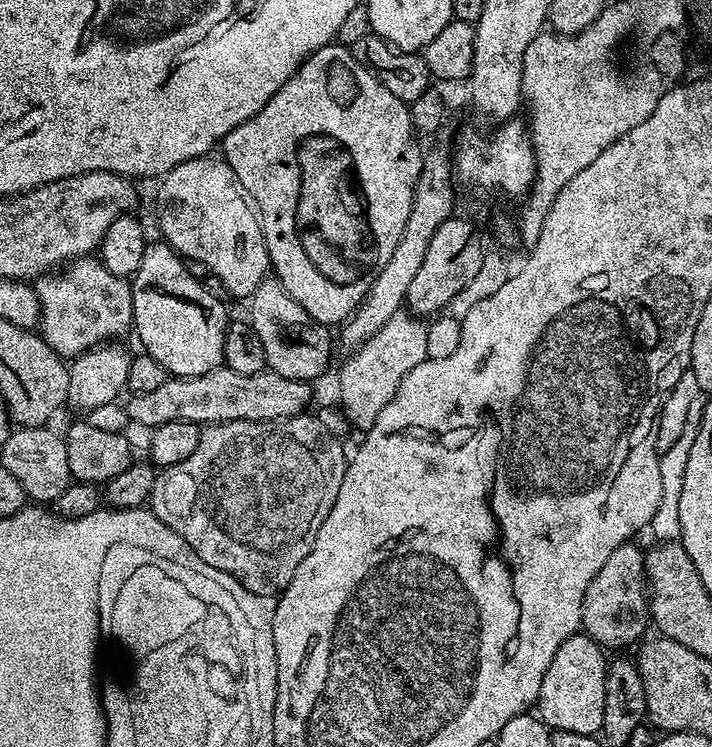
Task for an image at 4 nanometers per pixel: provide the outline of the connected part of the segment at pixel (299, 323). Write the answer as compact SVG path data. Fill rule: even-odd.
M266 278L262 282L258 282L258 290L254 290L254 294L247 304L248 316L246 316L246 320L251 324L254 334L258 334L258 339L262 342L262 350L266 350L267 367L291 380L316 382L316 379L327 370L328 363L332 360L333 333L331 336L328 333L331 331L325 325L310 318L310 314L306 314L306 310L302 310L302 306L298 306L298 302L294 302L294 298L290 298L286 286L282 286L282 282L278 279Z

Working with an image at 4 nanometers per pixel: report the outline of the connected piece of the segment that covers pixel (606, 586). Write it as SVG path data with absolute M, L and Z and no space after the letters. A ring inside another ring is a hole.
M629 542L618 546L618 550L606 558L602 570L590 578L590 586L586 586L586 598L582 598L580 627L583 635L605 650L624 648L632 643L635 645L645 635L643 632L650 628L648 589L644 575L645 553L639 552L634 545Z

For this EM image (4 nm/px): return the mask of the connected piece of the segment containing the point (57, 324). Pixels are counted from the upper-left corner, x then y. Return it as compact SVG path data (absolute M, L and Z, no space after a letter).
M99 259L73 260L59 274L39 277L34 289L40 303L39 335L62 358L81 356L89 348L119 341L119 336L133 331L131 283L110 274Z

